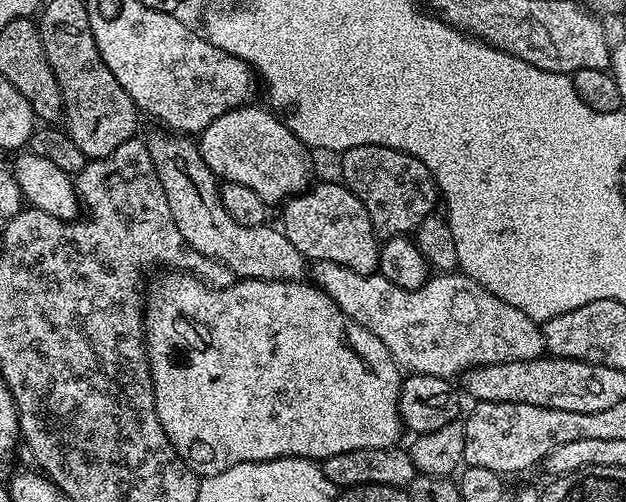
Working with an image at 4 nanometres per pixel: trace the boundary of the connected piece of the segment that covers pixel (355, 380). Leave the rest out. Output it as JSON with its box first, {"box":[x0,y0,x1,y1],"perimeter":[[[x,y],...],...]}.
{"box":[144,270,402,478],"perimeter":[[[175,270],[169,271],[167,274],[161,276],[164,276],[161,280],[153,282],[152,289],[147,289],[146,303],[144,305],[144,343],[148,346],[148,365],[152,371],[154,406],[158,414],[158,422],[162,422],[162,430],[166,430],[166,438],[170,438],[170,442],[174,446],[174,450],[178,450],[182,462],[186,462],[188,469],[195,472],[197,476],[203,478],[210,474],[218,474],[222,470],[230,470],[230,466],[238,466],[242,462],[277,460],[283,456],[300,456],[304,460],[322,462],[334,454],[346,454],[346,450],[390,448],[399,441],[396,439],[399,438],[400,432],[402,433],[402,425],[400,423],[400,382],[402,379],[402,369],[400,365],[397,364],[396,359],[390,354],[390,350],[386,350],[386,346],[377,336],[370,334],[370,330],[366,330],[358,322],[349,320],[345,312],[321,288],[317,288],[311,282],[301,282],[299,280],[245,280],[243,278],[227,284],[224,288],[214,288],[205,284],[204,281],[196,279],[195,276],[190,276]]]}

